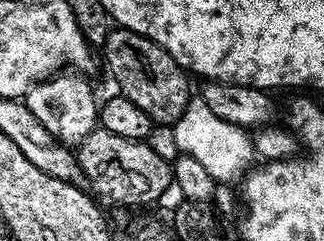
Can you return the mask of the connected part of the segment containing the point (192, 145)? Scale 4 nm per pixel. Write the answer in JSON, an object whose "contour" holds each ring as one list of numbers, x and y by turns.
{"contour":[[190,100,187,111,183,111,173,129,180,152,203,163,203,167,213,176,214,182,236,182,254,164,255,154,250,134,237,125,219,119,219,115,213,114,211,107,207,107,203,100]]}

